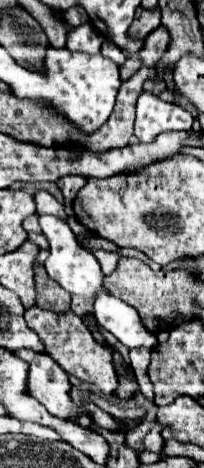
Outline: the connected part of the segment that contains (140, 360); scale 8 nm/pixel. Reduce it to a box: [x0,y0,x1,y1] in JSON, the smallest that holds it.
[129,348,153,402]

